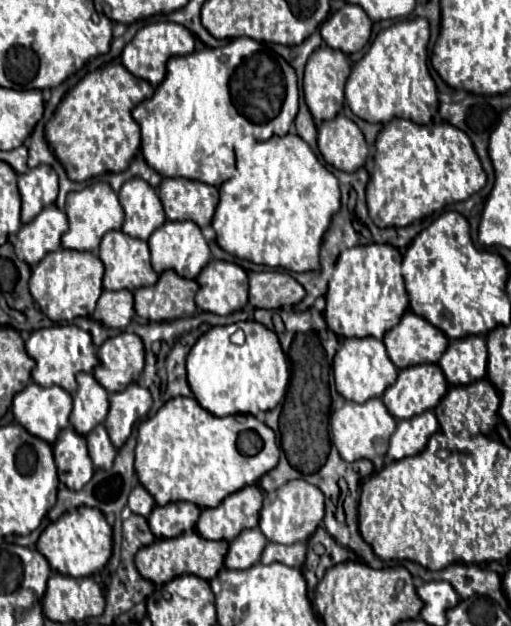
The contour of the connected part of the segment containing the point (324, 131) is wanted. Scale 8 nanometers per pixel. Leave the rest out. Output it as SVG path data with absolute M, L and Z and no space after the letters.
M339 114L319 128L319 152L327 164L343 172L363 168L367 160L367 142L359 126Z

